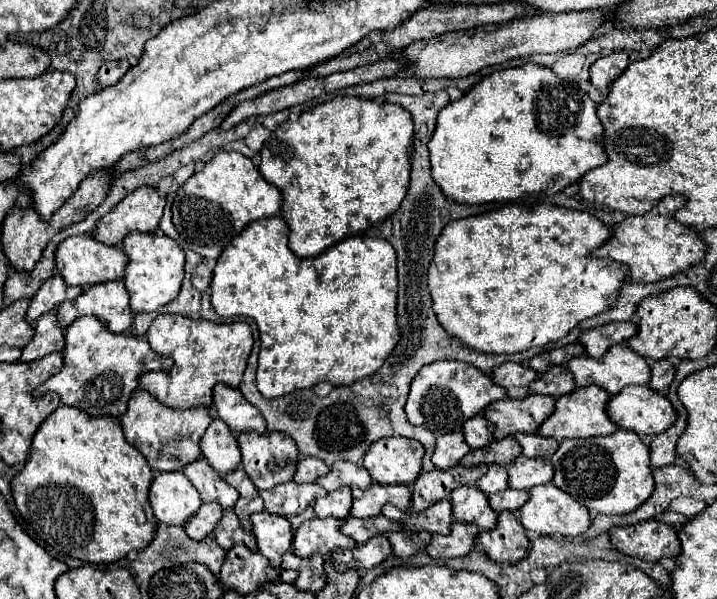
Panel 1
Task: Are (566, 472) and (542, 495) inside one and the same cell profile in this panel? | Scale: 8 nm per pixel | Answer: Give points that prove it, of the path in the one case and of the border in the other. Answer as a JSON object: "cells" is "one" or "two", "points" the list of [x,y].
{"cells":"two","points":[[552,482],[557,488],[560,488],[563,492],[569,494],[571,498],[579,502],[581,506],[588,508],[592,516]]}

